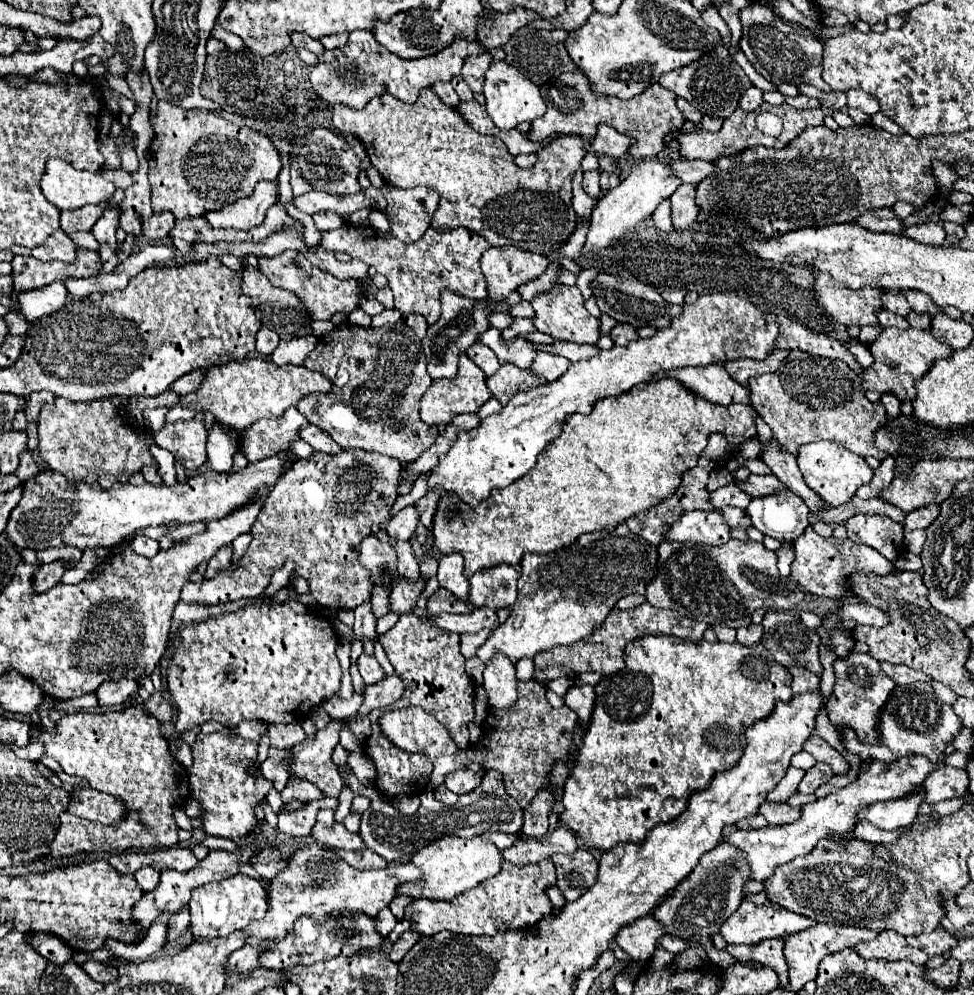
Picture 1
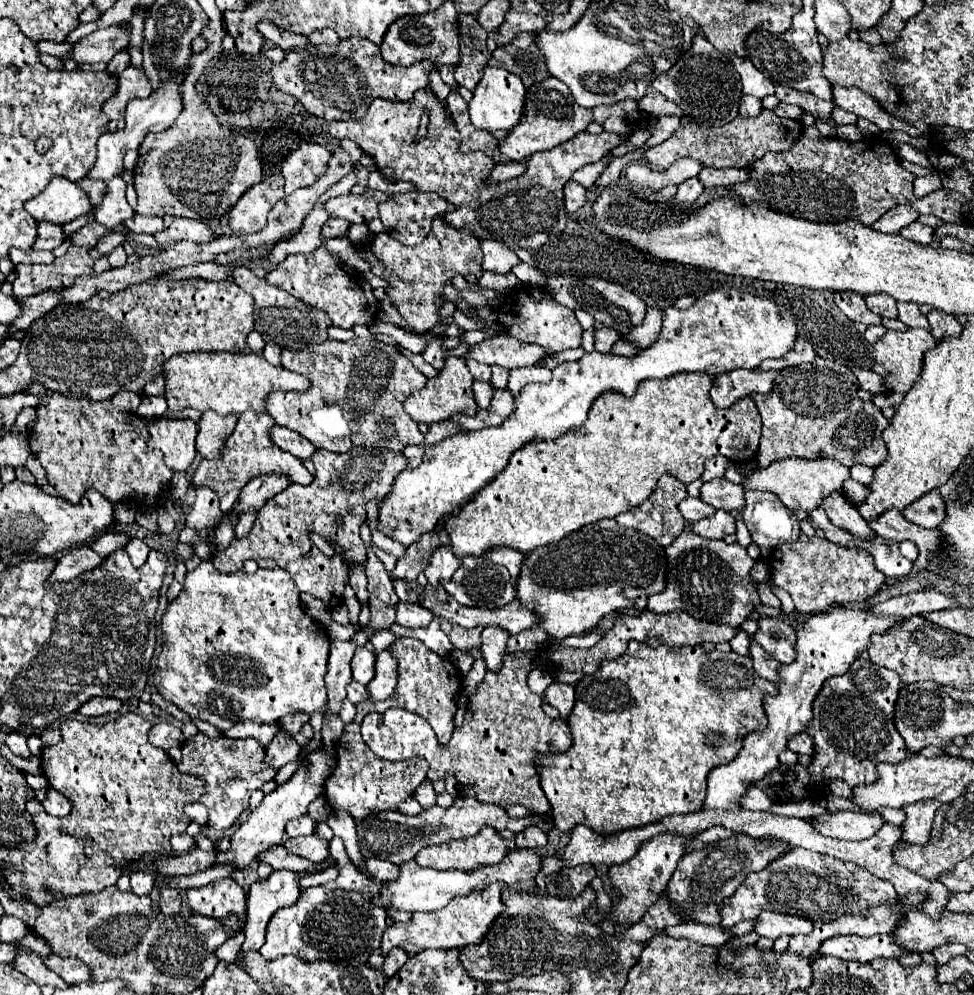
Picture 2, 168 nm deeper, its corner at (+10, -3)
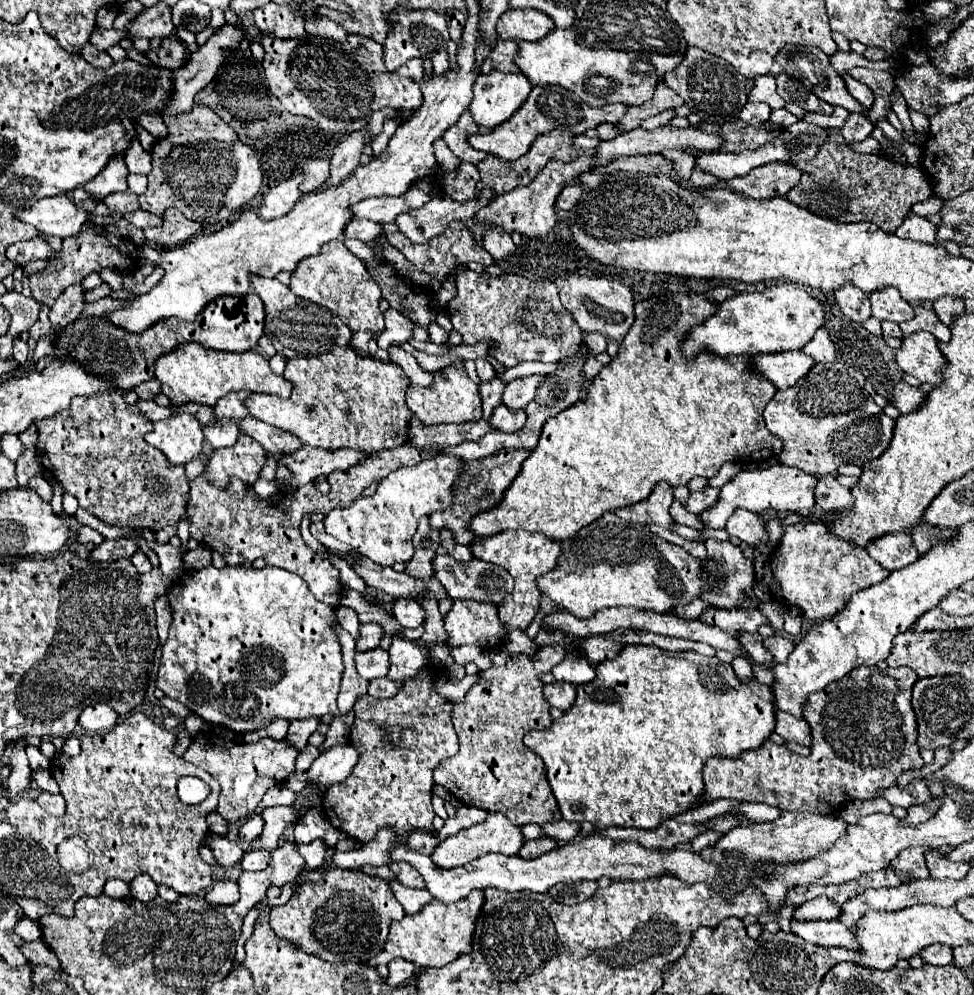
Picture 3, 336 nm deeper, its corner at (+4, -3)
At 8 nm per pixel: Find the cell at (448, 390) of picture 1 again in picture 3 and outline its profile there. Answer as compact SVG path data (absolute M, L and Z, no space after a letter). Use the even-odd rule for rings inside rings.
M454 362L442 370L438 370L434 374L434 384L428 388L422 386L408 386L406 392L406 402L408 408L426 424L442 424L442 422L470 422L470 420L478 420L482 416L482 400L478 394L478 386L476 382L470 380L470 376L466 374L462 362Z

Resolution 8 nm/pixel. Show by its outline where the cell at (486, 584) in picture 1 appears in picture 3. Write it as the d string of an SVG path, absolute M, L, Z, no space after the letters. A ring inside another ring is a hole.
M436 556L432 560L432 566L434 566L434 578L444 586L446 594L452 600L470 598L476 602L492 602L498 606L498 604L502 604L502 596L506 596L506 592L512 592L512 588L514 588L514 580L504 568L486 564L476 558L470 562L456 562L452 556Z

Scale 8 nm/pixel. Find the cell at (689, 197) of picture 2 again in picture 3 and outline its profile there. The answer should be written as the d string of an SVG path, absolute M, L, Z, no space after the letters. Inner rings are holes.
M694 166L690 182L692 182L692 186L698 190L698 188L708 188L708 186L714 186L714 184L718 182L718 178L716 178L716 176L712 176L712 174L708 174L708 172L704 172L702 168Z

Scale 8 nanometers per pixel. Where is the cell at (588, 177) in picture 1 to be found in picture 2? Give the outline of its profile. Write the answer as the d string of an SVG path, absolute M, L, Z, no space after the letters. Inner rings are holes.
M568 180L564 186L564 200L566 200L566 210L576 212L586 202L586 188L574 180Z

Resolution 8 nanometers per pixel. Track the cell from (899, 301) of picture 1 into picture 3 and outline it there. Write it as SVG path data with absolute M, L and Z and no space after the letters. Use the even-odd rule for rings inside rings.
M892 286L872 292L870 302L872 302L872 316L876 316L878 320L890 320L900 324L904 320L914 318L912 306L906 300L902 300L900 292Z

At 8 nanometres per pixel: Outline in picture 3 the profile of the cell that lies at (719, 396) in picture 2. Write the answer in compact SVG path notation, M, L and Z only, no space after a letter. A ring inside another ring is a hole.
M786 350L754 358L754 370L764 374L778 390L794 386L812 366L814 360L800 350Z

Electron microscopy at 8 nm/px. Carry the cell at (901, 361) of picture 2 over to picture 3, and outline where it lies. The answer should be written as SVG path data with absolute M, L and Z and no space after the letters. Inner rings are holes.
M930 332L906 336L902 348L896 350L896 360L906 374L918 378L922 384L938 386L944 382L942 368L946 366L946 356L940 352L938 342Z

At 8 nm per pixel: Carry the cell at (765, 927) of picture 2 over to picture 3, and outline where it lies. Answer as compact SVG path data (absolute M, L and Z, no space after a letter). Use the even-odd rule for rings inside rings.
M822 894L822 896L798 906L798 910L794 912L794 918L796 920L836 920L840 916L840 912L842 912L840 904L836 904L834 900L830 900L828 896Z

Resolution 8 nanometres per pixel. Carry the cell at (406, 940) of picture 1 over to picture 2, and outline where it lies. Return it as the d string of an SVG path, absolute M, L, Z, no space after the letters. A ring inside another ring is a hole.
M394 948L394 950L390 950L388 956L386 956L386 960L384 960L384 964L382 964L384 976L388 976L388 978L394 976L394 974L398 972L398 968L400 968L406 960L408 960L408 954L406 954L404 948Z

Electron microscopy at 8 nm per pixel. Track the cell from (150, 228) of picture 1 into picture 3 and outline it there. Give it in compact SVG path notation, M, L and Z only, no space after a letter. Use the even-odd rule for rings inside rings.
M138 210L138 212L134 212L134 214L128 214L126 220L132 222L134 226L138 226L138 228L146 228L146 226L158 226L158 224L162 224L162 220L160 220L158 216L150 214L150 212L144 212L144 210Z

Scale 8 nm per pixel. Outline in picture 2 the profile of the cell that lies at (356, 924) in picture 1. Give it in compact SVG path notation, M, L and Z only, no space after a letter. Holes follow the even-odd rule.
M360 872L340 874L334 882L324 886L304 888L294 906L280 908L266 930L266 942L260 948L264 960L274 960L284 954L292 954L300 960L332 960L344 964L364 964L368 962L370 952L374 952L384 930L392 924L384 908L372 908L364 896L376 892L376 884L368 878L362 878Z

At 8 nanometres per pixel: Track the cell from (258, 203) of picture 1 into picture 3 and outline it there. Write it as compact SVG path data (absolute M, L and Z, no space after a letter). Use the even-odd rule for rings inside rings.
M302 174L298 176L292 176L288 178L286 182L278 184L276 188L272 188L266 196L264 196L264 202L256 208L258 214L264 218L264 220L272 220L272 218L280 218L284 214L288 214L294 204L300 200L302 192L300 192L300 184L302 184Z

